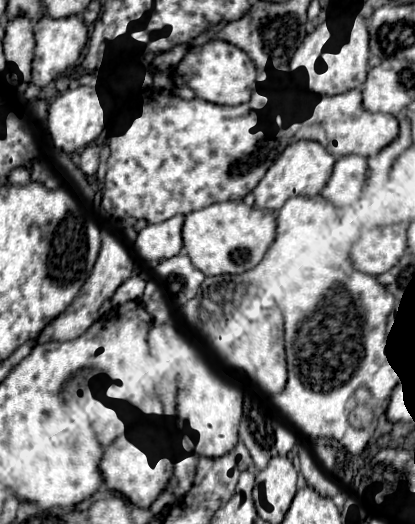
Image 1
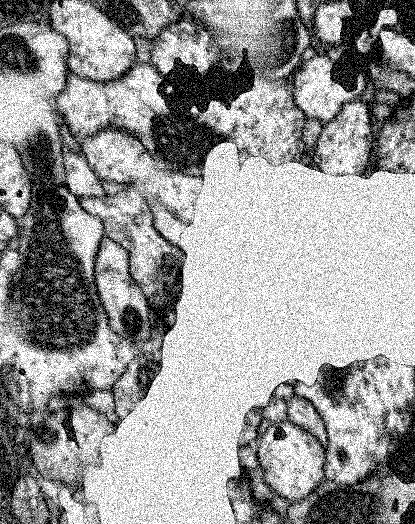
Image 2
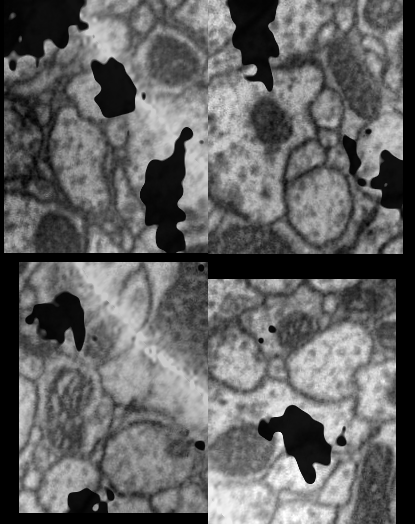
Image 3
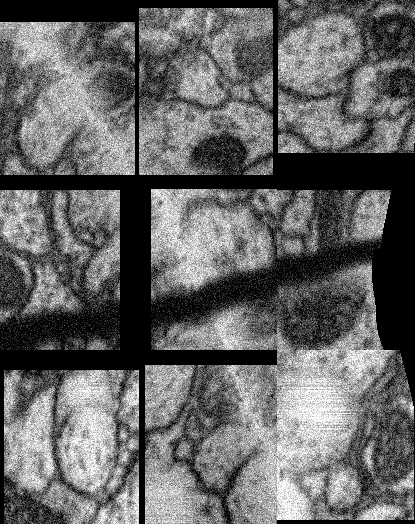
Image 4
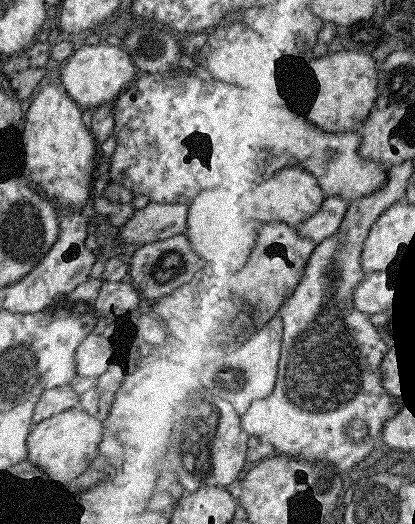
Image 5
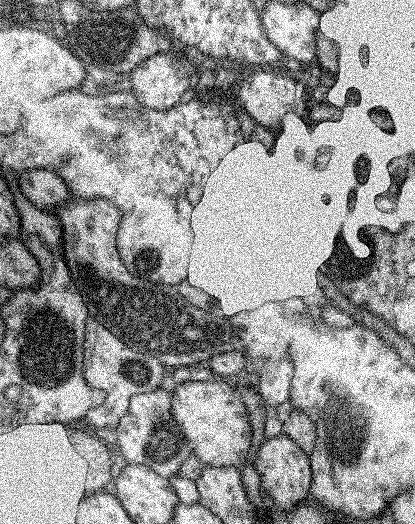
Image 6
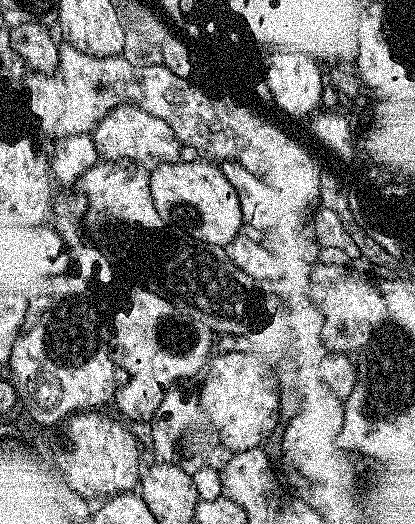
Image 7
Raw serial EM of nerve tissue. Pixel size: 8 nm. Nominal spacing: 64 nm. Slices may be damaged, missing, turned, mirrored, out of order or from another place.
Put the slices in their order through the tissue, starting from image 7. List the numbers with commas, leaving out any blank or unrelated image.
7, 6, 1, 5, 4, 3, 2

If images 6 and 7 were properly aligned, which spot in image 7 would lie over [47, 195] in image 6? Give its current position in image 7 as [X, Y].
[85, 167]

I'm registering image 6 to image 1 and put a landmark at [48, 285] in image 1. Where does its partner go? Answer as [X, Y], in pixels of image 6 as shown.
[369, 275]

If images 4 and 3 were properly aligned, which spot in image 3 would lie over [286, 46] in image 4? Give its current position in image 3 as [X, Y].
[314, 347]

